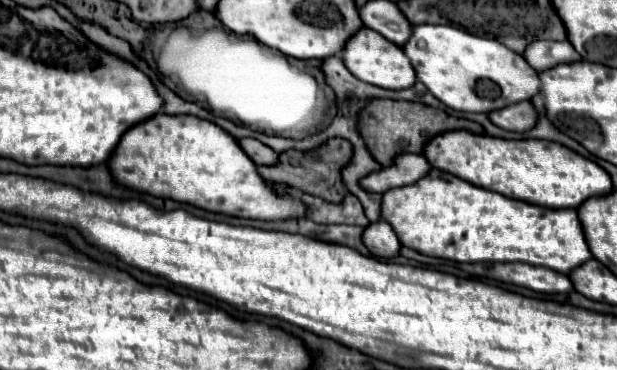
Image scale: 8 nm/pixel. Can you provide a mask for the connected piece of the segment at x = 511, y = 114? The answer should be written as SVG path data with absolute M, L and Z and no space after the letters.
M532 101L514 103L512 107L506 107L504 111L494 111L488 117L494 125L498 125L506 131L518 131L518 133L530 131L538 121L538 113L536 113Z

